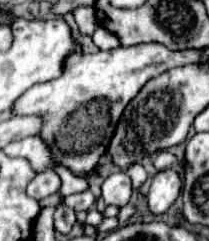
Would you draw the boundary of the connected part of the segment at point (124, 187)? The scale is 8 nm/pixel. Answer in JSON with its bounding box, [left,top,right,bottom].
[102,170,132,208]

